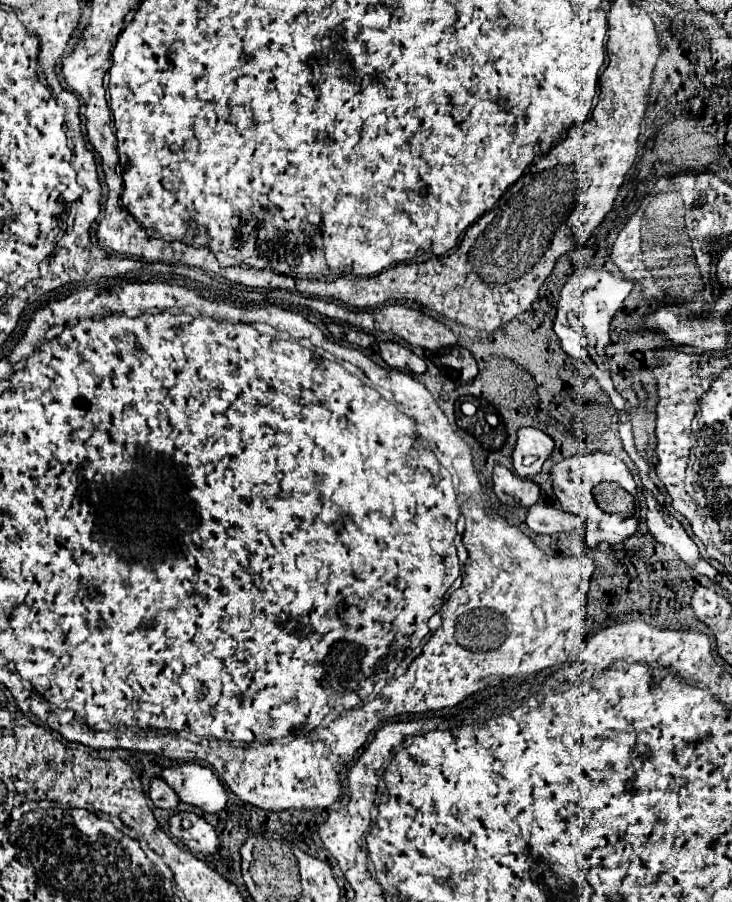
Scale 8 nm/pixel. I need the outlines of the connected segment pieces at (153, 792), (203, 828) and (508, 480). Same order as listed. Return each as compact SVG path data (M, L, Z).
M153 778L151 780L149 798L153 800L153 804L157 808L165 808L165 810L177 810L177 806L181 804L181 800L175 794L175 790L171 790L171 786L167 786L163 782L163 778Z
M177 812L169 820L171 834L189 850L215 856L221 850L221 838L217 830L195 812Z
M495 466L493 470L493 490L499 502L507 506L531 508L541 498L539 486L533 480L519 478L517 474L503 466Z

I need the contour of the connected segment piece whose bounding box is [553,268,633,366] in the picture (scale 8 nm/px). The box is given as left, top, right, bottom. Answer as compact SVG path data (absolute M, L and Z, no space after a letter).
M593 268L577 270L561 290L561 298L557 304L557 316L553 320L553 330L561 340L561 348L569 356L581 360L585 366L595 366L595 360L587 352L589 338L585 334L595 332L595 330L609 330L613 314L621 308L631 288L633 288L631 280L615 276L605 270L593 270Z

